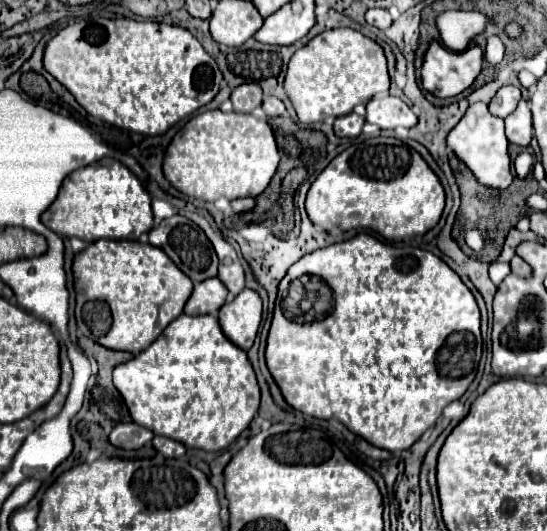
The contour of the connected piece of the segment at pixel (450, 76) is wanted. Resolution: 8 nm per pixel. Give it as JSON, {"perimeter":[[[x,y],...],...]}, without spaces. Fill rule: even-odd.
{"perimeter":[[[432,40],[430,46],[428,46],[428,50],[424,52],[424,62],[422,62],[422,72],[420,72],[422,86],[424,86],[424,90],[428,90],[436,98],[458,96],[464,88],[472,86],[472,82],[476,80],[476,76],[482,70],[483,61],[484,52],[476,44],[468,46],[464,52],[452,52],[444,44]]]}

